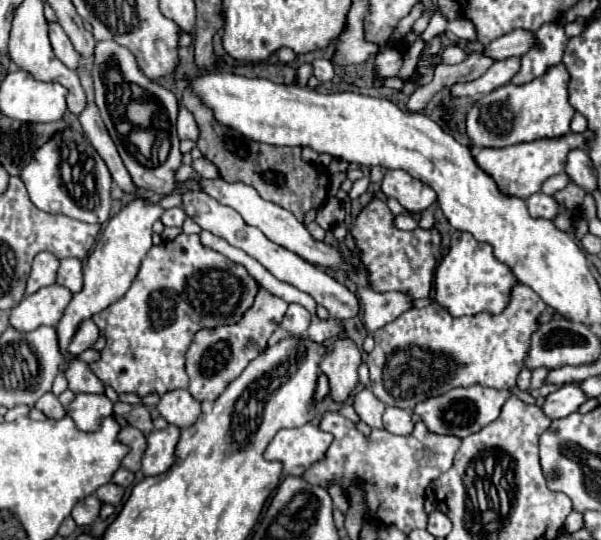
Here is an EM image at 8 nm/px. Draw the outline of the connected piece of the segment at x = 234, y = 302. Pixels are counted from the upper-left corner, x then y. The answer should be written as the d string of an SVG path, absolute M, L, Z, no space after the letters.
M180 233L174 241L154 245L142 261L142 267L126 295L92 317L100 327L100 335L106 337L106 347L102 349L100 361L92 363L90 369L116 393L136 393L138 397L144 397L148 393L162 395L170 389L186 389L188 375L184 371L184 355L190 345L190 337L198 329L238 321L238 317L242 317L242 313L252 305L256 289L258 283L242 265L232 263L214 249L202 247L198 235Z

